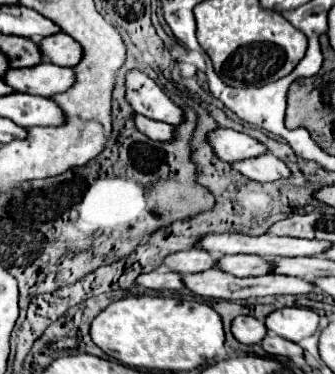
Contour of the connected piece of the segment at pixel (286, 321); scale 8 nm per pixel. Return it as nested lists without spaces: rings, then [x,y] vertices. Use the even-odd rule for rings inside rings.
[[[283,307],[273,311],[267,319],[265,325],[269,331],[299,343],[305,337],[311,337],[319,329],[319,315],[311,309],[303,307]]]

